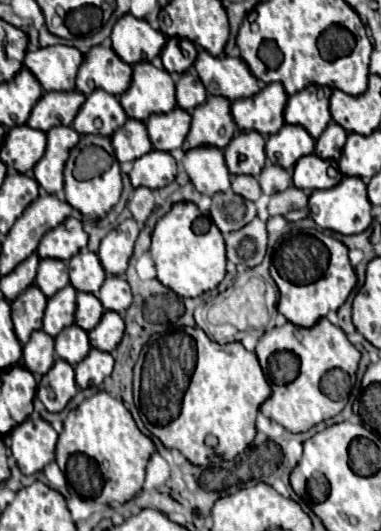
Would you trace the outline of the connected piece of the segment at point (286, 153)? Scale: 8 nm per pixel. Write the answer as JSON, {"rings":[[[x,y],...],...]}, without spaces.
{"rings":[[[284,124],[266,140],[266,156],[282,168],[292,168],[298,158],[314,152],[314,138],[298,124]]]}

